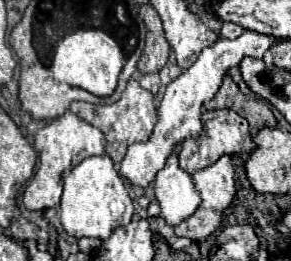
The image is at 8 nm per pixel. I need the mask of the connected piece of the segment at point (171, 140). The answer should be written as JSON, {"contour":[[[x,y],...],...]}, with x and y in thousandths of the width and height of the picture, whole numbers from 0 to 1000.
{"contour":[[[842,119],[828,142],[814,149],[746,149],[732,172],[704,180],[684,211],[684,226],[636,264],[601,310],[581,318],[560,387],[546,402],[546,456],[533,471],[526,517],[512,525],[505,548],[457,548],[436,571],[436,594],[409,640],[409,670],[423,686],[436,686],[450,709],[471,716],[505,716],[512,701],[526,701],[533,670],[546,648],[560,648],[574,602],[601,579],[608,548],[636,540],[649,517],[670,525],[691,510],[691,402],[711,379],[732,379],[732,364],[746,356],[773,280],[821,249],[842,218],[876,218],[876,226],[904,226],[911,195],[945,165],[945,142],[918,142],[876,119]]]}

